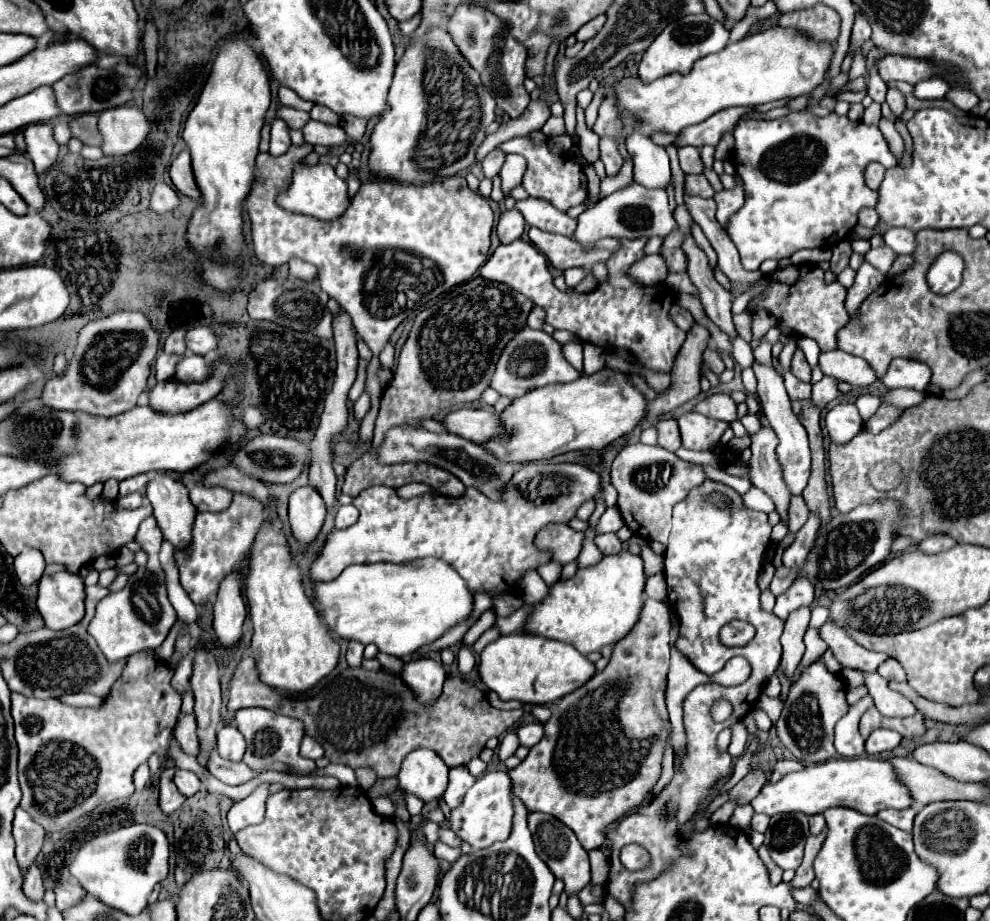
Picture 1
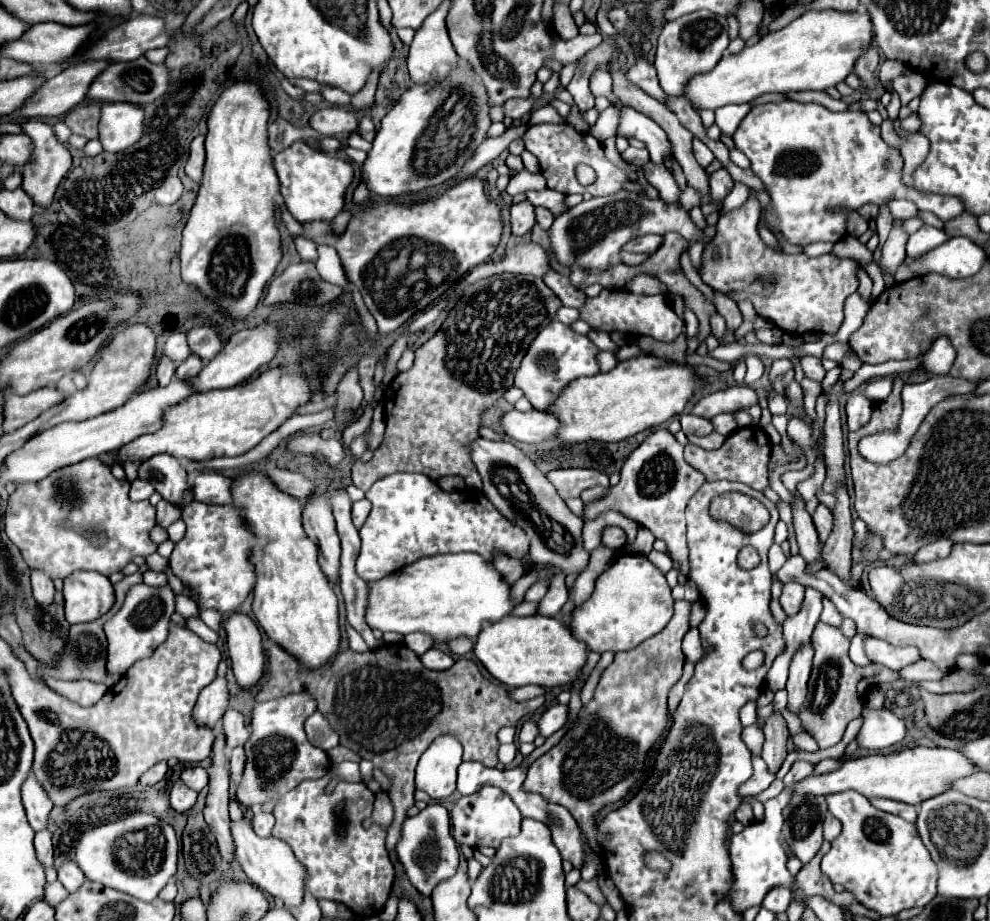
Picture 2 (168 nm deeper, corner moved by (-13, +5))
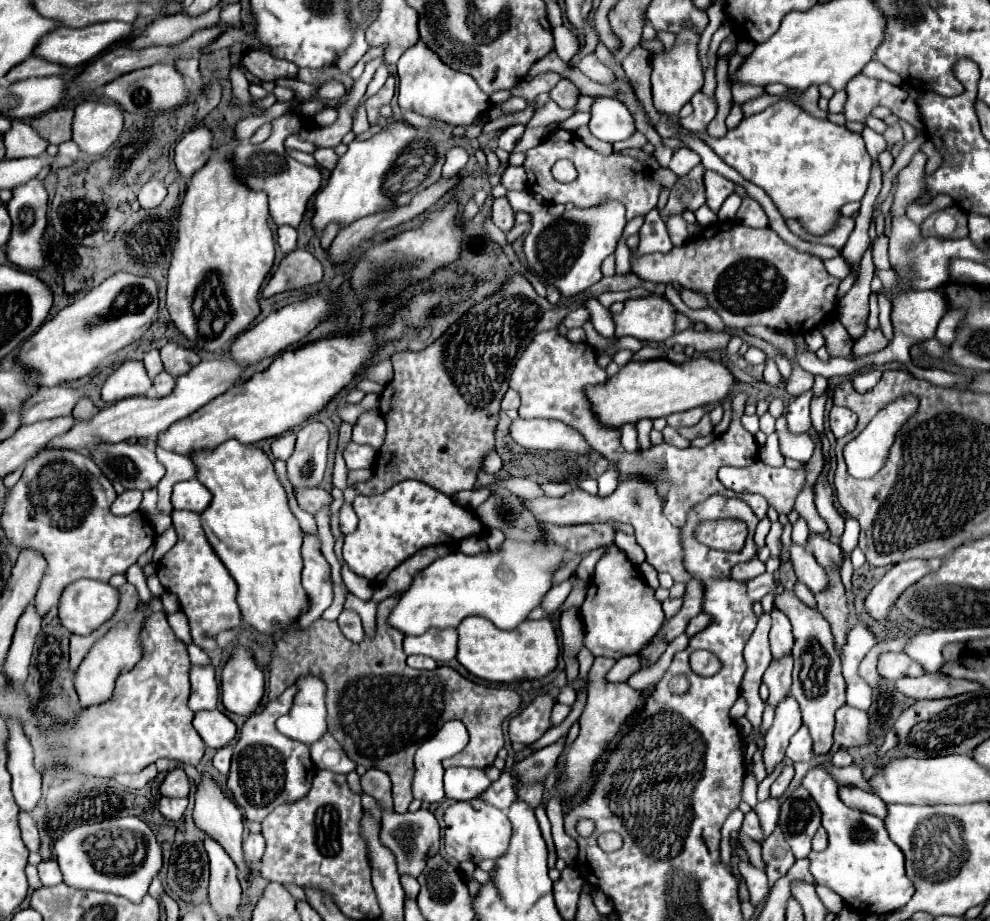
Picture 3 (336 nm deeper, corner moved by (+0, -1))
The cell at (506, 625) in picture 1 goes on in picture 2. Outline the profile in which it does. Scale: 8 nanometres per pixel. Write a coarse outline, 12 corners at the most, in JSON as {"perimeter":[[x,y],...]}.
{"perimeter":[[557,572],[539,612],[557,616],[567,602],[563,572]]}

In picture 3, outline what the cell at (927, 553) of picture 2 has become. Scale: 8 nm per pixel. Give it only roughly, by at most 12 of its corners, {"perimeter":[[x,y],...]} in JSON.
{"perimeter":[[940,558],[894,564],[866,596],[872,620],[886,622],[900,592]]}

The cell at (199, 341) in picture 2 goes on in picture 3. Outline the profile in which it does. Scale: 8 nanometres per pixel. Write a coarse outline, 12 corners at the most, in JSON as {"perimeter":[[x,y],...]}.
{"perimeter":[[182,344],[160,348],[164,370],[182,376],[200,356]]}

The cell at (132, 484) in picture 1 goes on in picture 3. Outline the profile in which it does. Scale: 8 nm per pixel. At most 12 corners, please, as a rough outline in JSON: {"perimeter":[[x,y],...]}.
{"perimeter":[[126,490],[112,504],[112,514],[124,516],[140,508],[142,492]]}

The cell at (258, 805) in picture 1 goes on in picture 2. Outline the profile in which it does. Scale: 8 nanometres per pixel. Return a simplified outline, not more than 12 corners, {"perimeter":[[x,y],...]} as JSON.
{"perimeter":[[255,812],[255,834],[269,836],[275,824],[273,814]]}

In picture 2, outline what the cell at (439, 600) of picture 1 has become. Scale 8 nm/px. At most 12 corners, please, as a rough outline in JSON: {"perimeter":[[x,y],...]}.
{"perimeter":[[479,554],[369,582],[367,624],[477,638],[515,608]]}

